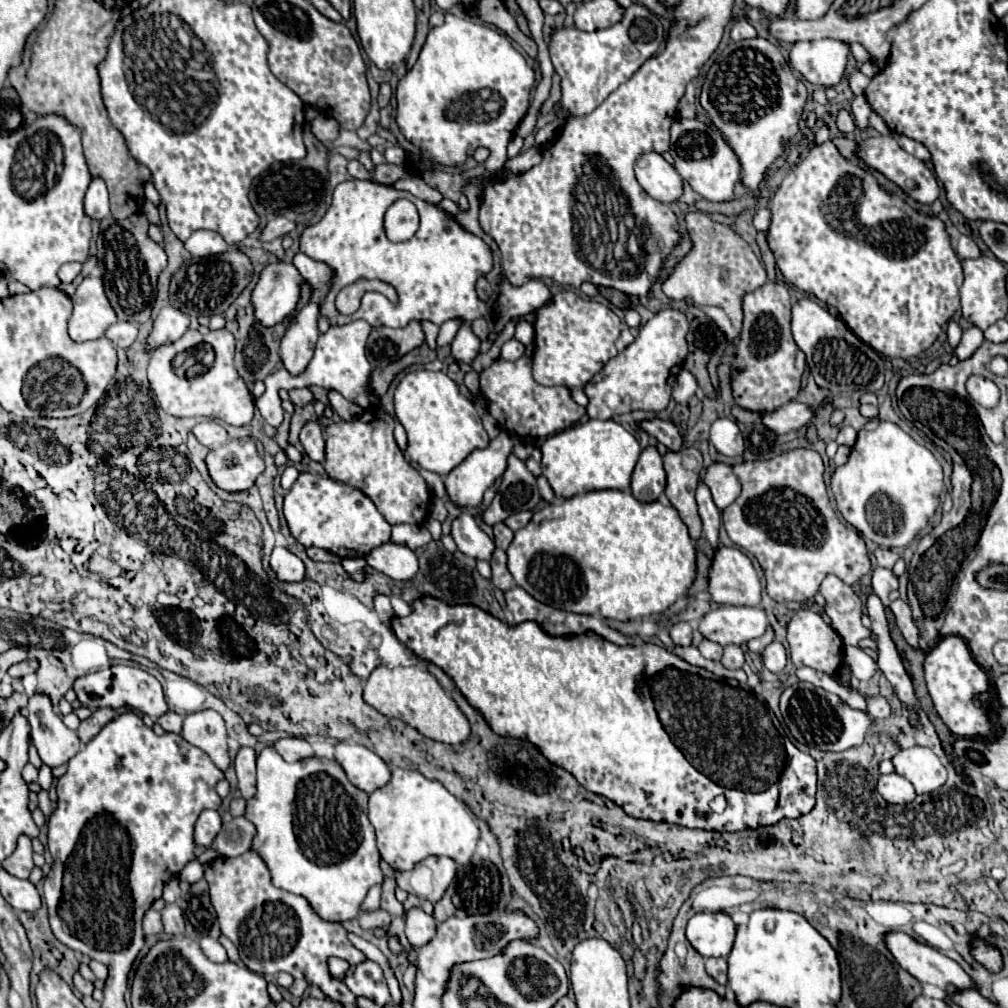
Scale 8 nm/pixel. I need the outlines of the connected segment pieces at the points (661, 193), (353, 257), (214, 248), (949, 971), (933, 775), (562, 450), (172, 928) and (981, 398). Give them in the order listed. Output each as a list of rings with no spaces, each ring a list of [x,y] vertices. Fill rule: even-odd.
[[[642,153],[636,159],[636,179],[642,189],[662,201],[672,203],[682,195],[682,179],[660,153]]]
[[[344,181],[334,189],[326,215],[302,231],[300,251],[314,261],[332,265],[332,271],[336,273],[336,277],[332,277],[332,289],[328,291],[328,297],[324,297],[324,305],[320,305],[320,317],[328,317],[330,325],[346,325],[356,319],[364,319],[372,327],[404,327],[410,321],[431,321],[441,325],[452,317],[462,317],[464,325],[452,343],[452,357],[458,363],[472,365],[480,353],[480,339],[470,331],[470,323],[482,317],[488,307],[478,299],[474,285],[480,275],[486,275],[492,269],[492,251],[480,237],[464,231],[454,217],[446,215],[436,205],[376,181]],[[402,197],[418,207],[420,227],[412,239],[392,243],[384,233],[384,213]],[[360,279],[380,279],[390,283],[398,291],[398,305],[392,305],[382,293],[366,291],[356,313],[338,313],[334,307],[336,293]]]
[[[206,229],[192,233],[184,241],[184,247],[190,251],[192,257],[208,257],[208,255],[224,253],[228,249],[226,241],[216,231],[206,231]]]
[[[890,931],[890,933],[884,935],[884,943],[886,943],[888,951],[894,955],[896,963],[898,963],[904,971],[908,971],[912,977],[916,977],[920,983],[932,983],[932,985],[944,989],[946,993],[952,993],[952,991],[956,991],[956,989],[974,987],[972,979],[962,971],[962,967],[960,967],[956,961],[948,959],[948,957],[942,955],[940,951],[936,951],[934,947],[928,947],[928,945],[924,945],[924,943],[918,943],[916,939],[912,939],[912,937],[906,935],[906,933]]]
[[[928,747],[900,749],[892,757],[898,775],[906,777],[916,793],[932,793],[946,781],[946,769],[942,761]]]
[[[590,419],[548,437],[542,445],[542,475],[548,479],[556,499],[568,499],[586,491],[630,489],[630,477],[642,449],[638,441],[616,421]]]
[[[172,903],[172,905],[166,905],[162,909],[162,923],[164,923],[164,931],[168,935],[184,935],[184,915],[182,915],[182,909]]]
[[[970,377],[966,389],[970,397],[984,407],[992,407],[996,405],[996,401],[1000,401],[1000,389],[996,389],[996,385],[992,381],[986,381],[984,377]]]

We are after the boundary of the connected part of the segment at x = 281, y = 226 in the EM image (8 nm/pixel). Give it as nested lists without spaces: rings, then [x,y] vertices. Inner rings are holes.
[[[274,217],[266,223],[266,227],[260,233],[260,241],[274,241],[276,237],[284,237],[294,229],[294,221],[286,219],[286,217]]]

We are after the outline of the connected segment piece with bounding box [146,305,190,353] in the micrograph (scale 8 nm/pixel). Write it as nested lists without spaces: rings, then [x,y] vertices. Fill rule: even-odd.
[[[166,305],[166,307],[158,313],[150,335],[146,337],[146,351],[152,353],[152,351],[156,351],[160,345],[178,341],[178,339],[188,331],[188,325],[190,325],[190,319],[188,319],[184,313],[180,313],[178,309]]]

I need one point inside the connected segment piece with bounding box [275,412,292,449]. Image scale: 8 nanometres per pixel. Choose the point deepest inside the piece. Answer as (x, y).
(282, 434)

